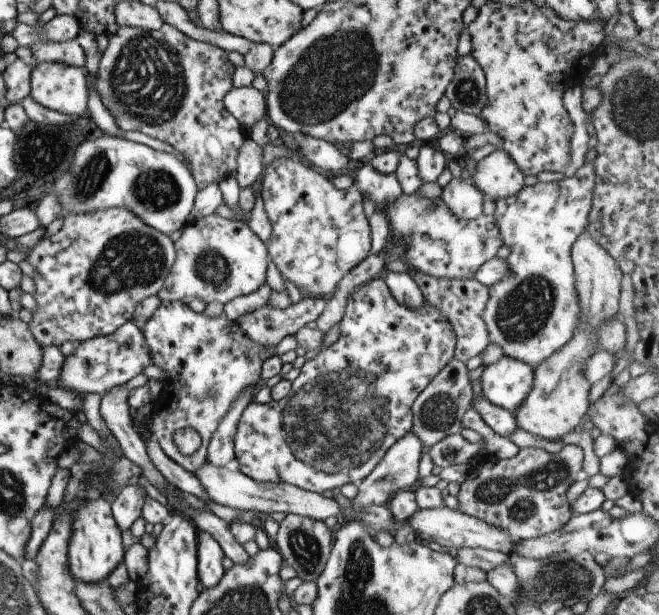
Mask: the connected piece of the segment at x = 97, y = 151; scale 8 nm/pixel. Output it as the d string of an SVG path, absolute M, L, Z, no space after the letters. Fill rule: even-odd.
M106 134L96 140L84 141L74 150L70 168L52 182L51 190L54 194L58 194L58 202L64 214L84 214L120 206L128 208L132 214L140 216L144 224L168 236L192 220L190 212L197 191L192 173L178 157L168 152L154 150L142 143Z

